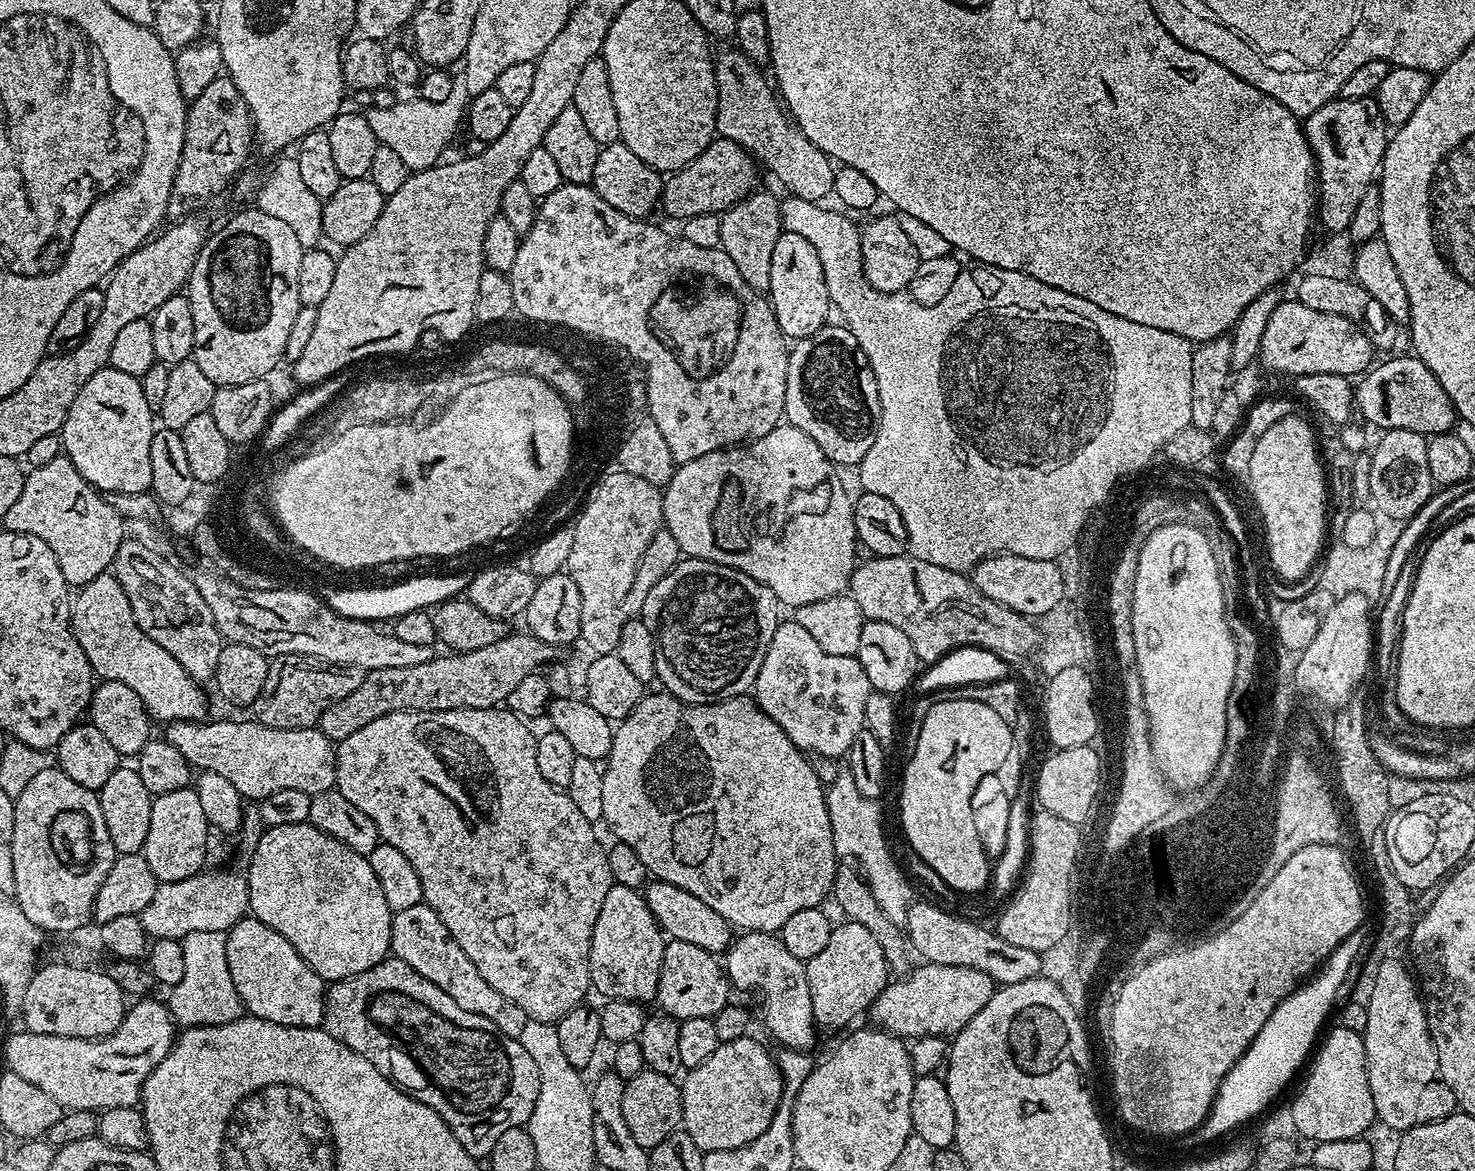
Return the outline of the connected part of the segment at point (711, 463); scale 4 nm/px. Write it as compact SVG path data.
M781 422L774 430L770 430L770 434L762 438L743 446L733 446L724 448L721 452L711 452L702 458L694 458L690 462L679 465L668 487L662 492L666 526L670 534L674 534L674 542L680 547L685 557L718 562L722 566L742 570L742 574L762 582L762 586L770 586L770 590L774 590L774 594L780 599L781 605L788 607L789 604L789 609L795 610L810 602L822 602L831 596L841 595L851 585L852 571L858 563L858 557L856 557L858 541L852 517L854 500L851 495L848 497L848 492L844 489L844 484L836 472L839 472L837 465L828 460L826 454L822 454L822 450L818 450L818 445L814 442L814 438L810 438L810 434L802 434L802 430L798 430L793 424Z

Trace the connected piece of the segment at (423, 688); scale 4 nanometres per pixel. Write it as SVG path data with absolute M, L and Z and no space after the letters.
M527 630L509 631L508 635L498 638L498 642L490 642L490 646L478 646L478 650L469 652L452 652L438 654L430 662L421 662L418 666L391 670L374 670L365 672L362 682L356 689L350 690L346 698L338 698L320 716L319 729L325 741L339 742L350 738L354 730L362 730L362 726L386 718L386 714L395 712L441 712L442 710L462 710L463 708L495 708L507 701L508 695L530 674L540 672L548 661L557 659L557 645L542 642L542 638L533 636Z

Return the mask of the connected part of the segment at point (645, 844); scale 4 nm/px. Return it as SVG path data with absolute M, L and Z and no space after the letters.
M659 691L653 696L652 693L645 695L634 711L615 725L612 748L602 768L603 823L612 827L619 843L630 846L630 850L642 858L645 869L655 879L682 886L682 890L690 890L694 898L702 898L710 910L718 910L718 914L722 914L722 918L726 918L726 922L735 929L779 933L780 928L786 926L790 914L821 907L825 903L823 900L829 899L835 881L838 855L835 852L834 834L831 833L830 814L827 813L825 785L820 785L820 776L812 769L813 761L796 748L794 742L790 742L782 726L767 716L756 705L755 699L735 696L733 700L720 699L716 704L686 704L667 691Z

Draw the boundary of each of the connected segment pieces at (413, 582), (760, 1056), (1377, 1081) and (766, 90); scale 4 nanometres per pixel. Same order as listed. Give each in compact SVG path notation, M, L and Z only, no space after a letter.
M414 574L409 580L403 580L400 584L394 586L386 586L385 588L370 588L367 586L355 586L356 588L332 588L326 595L326 602L337 612L342 614L348 620L370 620L373 622L384 622L380 620L388 620L387 622L395 621L397 616L402 614L410 614L411 612L422 612L431 610L438 604L444 603L445 600L450 600L459 597L461 593L468 587L469 577L464 574L454 576L437 576L429 574L429 576L420 576Z
M749 1034L742 1038L734 1038L734 1042L726 1042L719 1044L714 1050L714 1054L710 1054L710 1058L706 1058L706 1062L702 1062L702 1066L694 1066L687 1069L683 1073L684 1080L679 1081L680 1085L680 1101L682 1102L682 1128L688 1133L690 1138L694 1138L694 1146L698 1146L701 1152L713 1152L714 1150L734 1150L738 1146L746 1146L750 1142L754 1142L754 1138L758 1138L758 1134L762 1134L762 1130L766 1130L766 1126L770 1126L770 1122L774 1118L774 1114L780 1105L780 1099L784 1093L784 1079L778 1070L773 1053L767 1052L762 1045L754 1038L755 1035Z
M1383 957L1381 959L1383 961L1376 968L1370 996L1366 998L1366 1030L1362 1035L1366 1046L1367 1077L1374 1099L1376 1120L1400 1134L1408 1131L1408 1124L1412 1122L1412 1114L1416 1108L1420 1088L1427 1081L1437 1078L1439 1072L1437 1070L1437 1054L1429 1036L1428 1016L1425 1014L1423 999L1415 977L1409 967L1407 969L1394 957Z
M731 46L725 52L717 51L714 56L716 69L716 130L723 139L742 146L749 156L756 161L761 169L764 168L781 184L787 195L806 198L817 202L827 201L827 196L833 195L832 187L836 177L833 161L802 130L791 115L782 107L769 77L763 76L761 65L752 61L747 54L736 46Z

